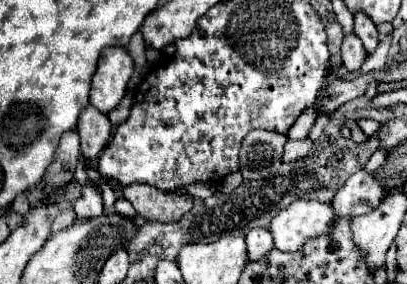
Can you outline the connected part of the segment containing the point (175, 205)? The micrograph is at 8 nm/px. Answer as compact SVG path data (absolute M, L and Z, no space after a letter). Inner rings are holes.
M135 182L123 188L123 196L133 204L139 216L145 220L179 220L193 208L193 196L179 192L163 192L147 184Z

